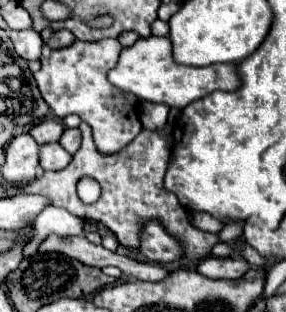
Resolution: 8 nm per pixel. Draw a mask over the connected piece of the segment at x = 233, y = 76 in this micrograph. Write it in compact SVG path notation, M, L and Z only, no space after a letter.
M139 38L131 48L125 48L119 56L119 62L113 70L109 70L109 82L125 92L135 94L141 100L163 102L171 108L185 108L193 100L199 100L215 90L233 92L239 88L241 80L237 74L237 64L211 64L207 68L183 66L173 60L169 38Z

